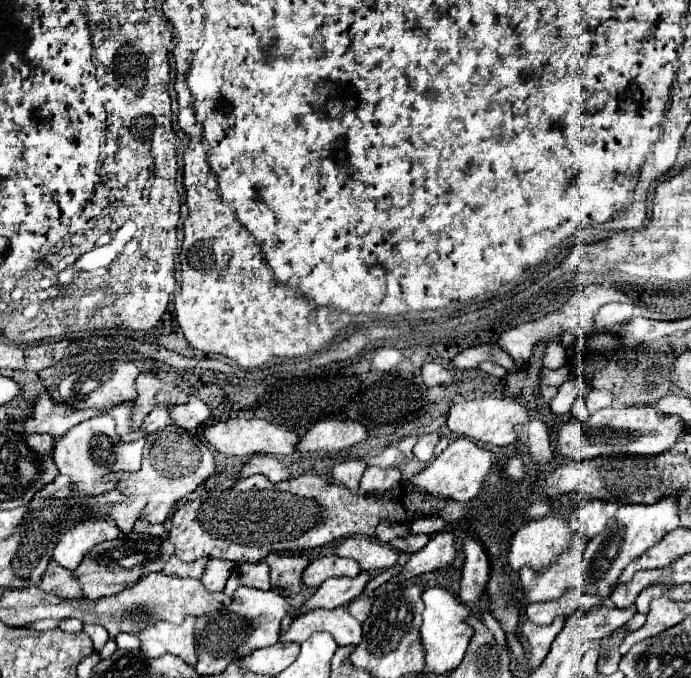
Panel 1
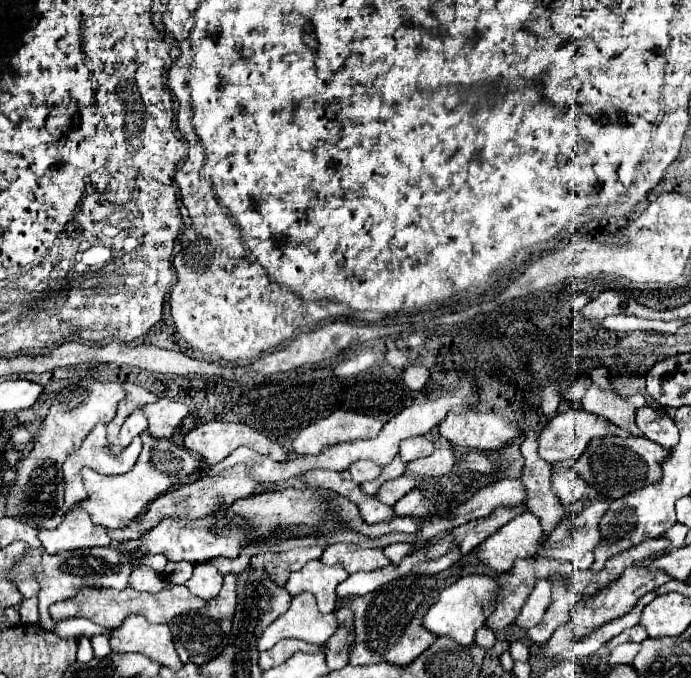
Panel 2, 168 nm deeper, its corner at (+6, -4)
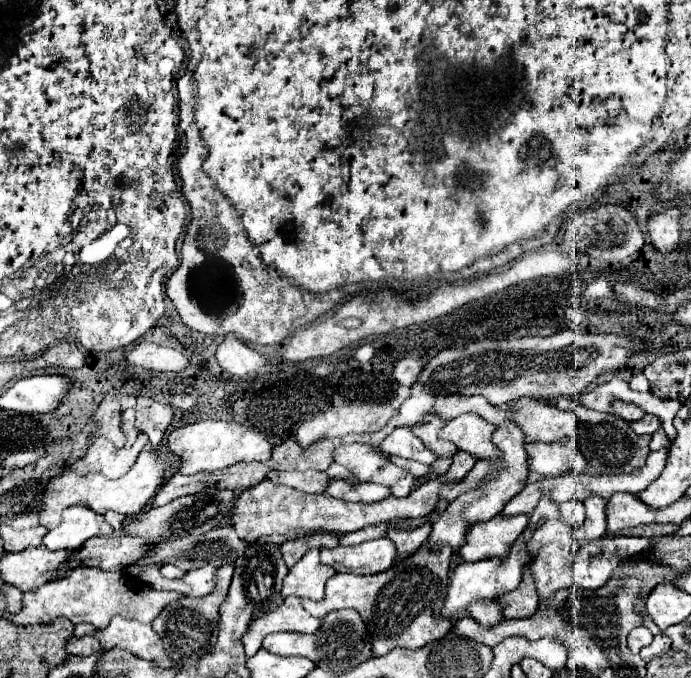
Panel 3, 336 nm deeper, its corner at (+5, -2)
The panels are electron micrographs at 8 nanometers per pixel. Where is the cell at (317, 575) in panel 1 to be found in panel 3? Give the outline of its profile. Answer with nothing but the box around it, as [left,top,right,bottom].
[282,550,336,602]

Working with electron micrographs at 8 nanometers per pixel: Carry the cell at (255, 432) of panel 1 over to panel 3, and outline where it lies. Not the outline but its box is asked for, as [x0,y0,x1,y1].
[168,420,272,474]

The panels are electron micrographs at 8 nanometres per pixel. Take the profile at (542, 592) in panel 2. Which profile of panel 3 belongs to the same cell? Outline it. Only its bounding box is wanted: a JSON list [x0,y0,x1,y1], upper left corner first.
[496,566,538,618]

